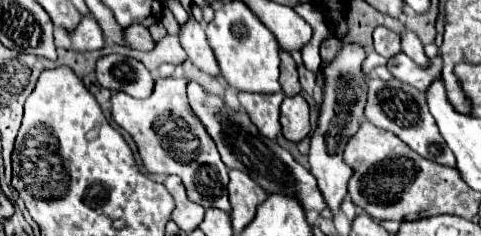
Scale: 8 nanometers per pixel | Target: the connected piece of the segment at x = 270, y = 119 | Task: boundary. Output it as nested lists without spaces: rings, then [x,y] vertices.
[[[238,92],[242,108],[248,112],[252,124],[270,140],[276,138],[280,132],[278,124],[278,108],[280,102],[284,100],[282,92],[276,94],[248,94],[248,92]]]

